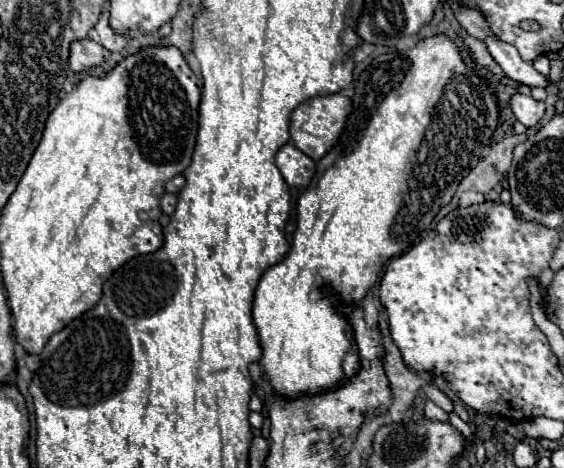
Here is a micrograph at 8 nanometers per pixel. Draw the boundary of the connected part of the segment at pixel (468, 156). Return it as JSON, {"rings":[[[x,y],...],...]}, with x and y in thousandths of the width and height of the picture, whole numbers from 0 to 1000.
{"rings":[[[775,75],[775,79],[757,79],[746,83],[736,100],[729,105],[707,105],[700,113],[686,113],[686,118],[672,118],[661,126],[661,135],[640,156],[640,165],[629,177],[629,199],[622,207],[626,216],[626,237],[615,254],[612,280],[601,293],[598,310],[573,335],[562,344],[562,365],[559,378],[551,387],[551,395],[544,404],[537,404],[530,434],[527,434],[527,451],[530,451],[530,472],[527,472],[527,494],[520,506],[520,528],[512,536],[512,545],[477,571],[452,622],[449,641],[449,686],[456,694],[459,707],[459,729],[466,741],[466,763],[463,776],[470,784],[470,806],[484,827],[484,840],[495,844],[509,844],[509,848],[530,848],[537,840],[566,840],[566,835],[580,835],[598,827],[608,810],[622,806],[633,788],[637,788],[637,763],[633,763],[633,741],[626,729],[626,707],[622,694],[612,686],[612,677],[601,673],[601,665],[594,660],[598,643],[615,643],[615,647],[640,647],[640,639],[647,635],[651,618],[668,600],[672,579],[679,575],[683,558],[690,558],[693,549],[715,541],[718,532],[725,532],[736,511],[764,481],[768,464],[778,455],[782,442],[789,442],[814,387],[867,327],[867,306],[871,306],[871,288],[881,271],[881,254],[885,254],[885,233],[878,220],[878,207],[871,203],[863,177],[856,169],[849,169],[821,130],[807,88]]]}

